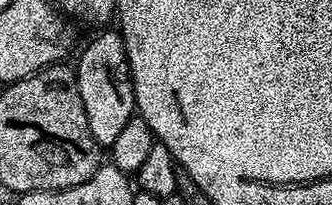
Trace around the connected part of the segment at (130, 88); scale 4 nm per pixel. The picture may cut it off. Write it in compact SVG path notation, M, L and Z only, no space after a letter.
M100 30L96 37L84 48L80 61L74 64L78 78L78 94L82 94L82 106L86 106L86 122L90 122L90 134L100 144L101 149L111 149L118 134L126 127L126 122L137 115L136 99L132 75L128 65L128 55L119 31Z

